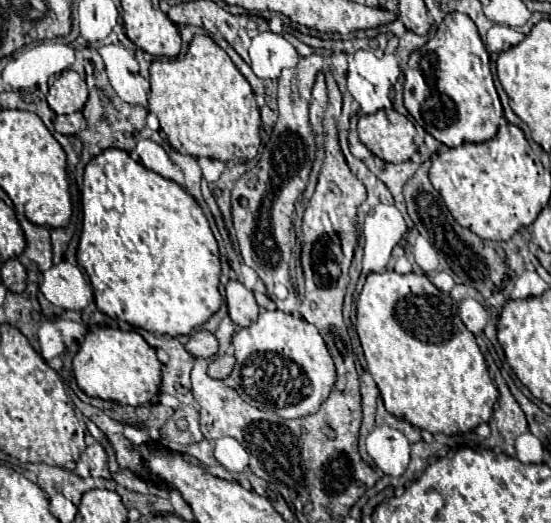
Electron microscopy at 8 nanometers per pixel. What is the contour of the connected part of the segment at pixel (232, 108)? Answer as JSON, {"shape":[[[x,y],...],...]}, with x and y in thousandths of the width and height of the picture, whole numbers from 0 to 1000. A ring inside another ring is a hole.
{"shape":[[[354,67],[336,109],[278,117],[270,159],[270,212],[285,220],[314,285],[354,304],[379,300],[405,312],[445,312],[466,296],[474,228],[459,170],[379,67]]]}

